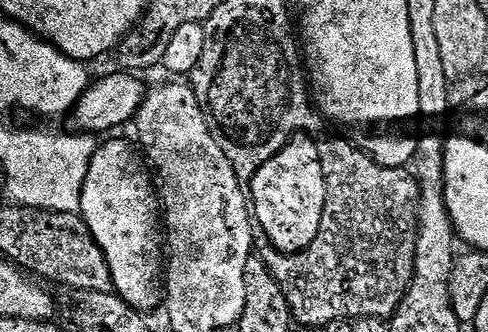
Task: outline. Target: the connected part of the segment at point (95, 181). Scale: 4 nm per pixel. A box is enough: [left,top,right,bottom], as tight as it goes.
[79,138,166,312]

